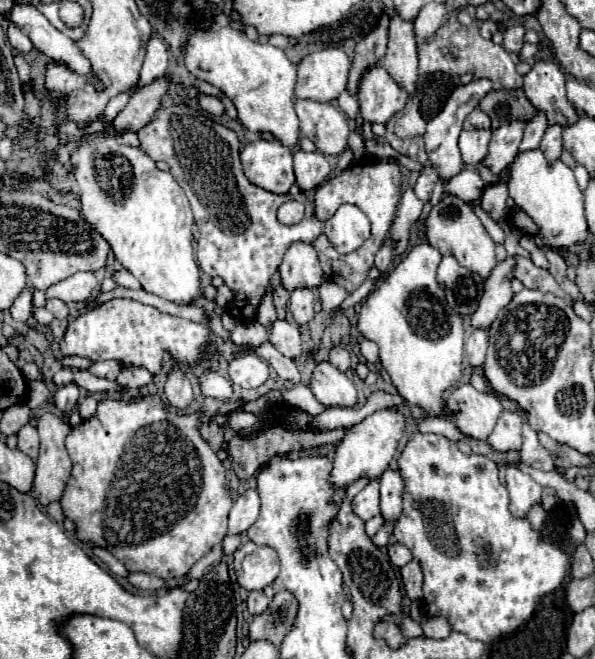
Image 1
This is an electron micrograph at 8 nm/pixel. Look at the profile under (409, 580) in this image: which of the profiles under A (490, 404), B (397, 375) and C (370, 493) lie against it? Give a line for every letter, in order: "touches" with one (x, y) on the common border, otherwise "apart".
A: apart
B: apart
C: apart

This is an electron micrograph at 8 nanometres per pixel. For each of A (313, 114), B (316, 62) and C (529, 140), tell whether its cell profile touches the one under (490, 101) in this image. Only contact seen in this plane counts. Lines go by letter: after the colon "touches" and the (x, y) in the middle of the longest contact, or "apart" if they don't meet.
A: apart
B: apart
C: touches (532, 117)

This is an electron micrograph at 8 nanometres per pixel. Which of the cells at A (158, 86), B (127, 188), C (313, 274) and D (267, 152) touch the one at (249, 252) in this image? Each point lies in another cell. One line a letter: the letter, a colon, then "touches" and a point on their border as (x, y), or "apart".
A: touches (149, 122)
B: touches (185, 195)
C: touches (289, 246)
D: touches (251, 181)

